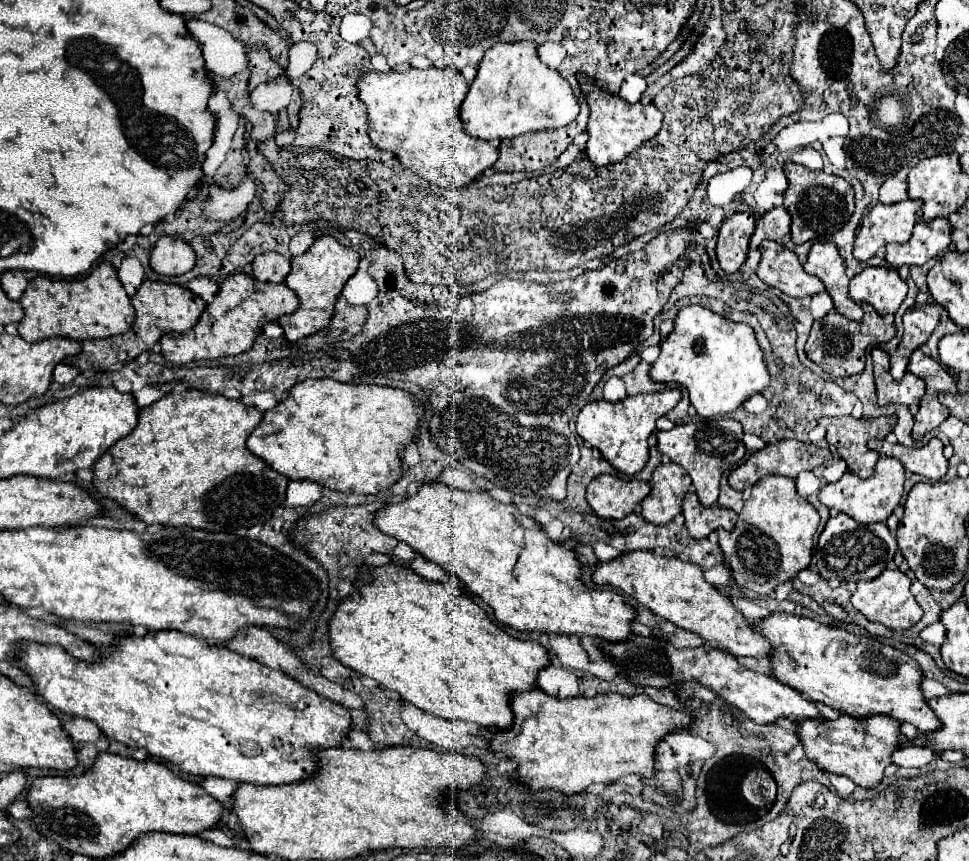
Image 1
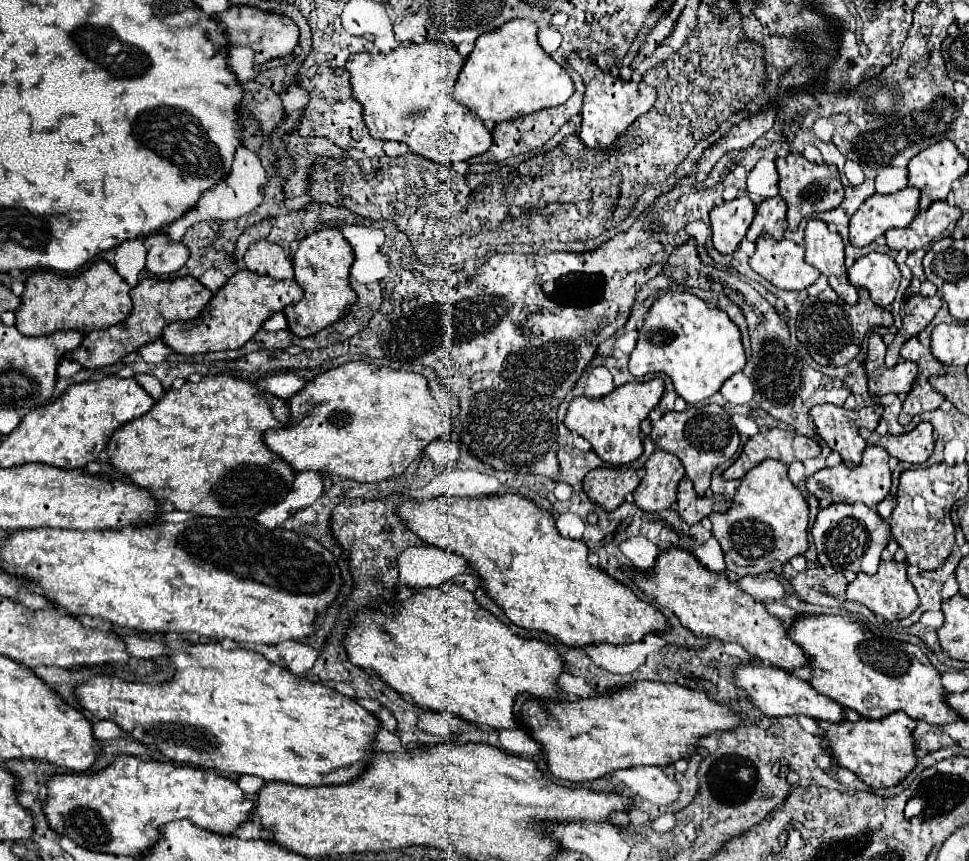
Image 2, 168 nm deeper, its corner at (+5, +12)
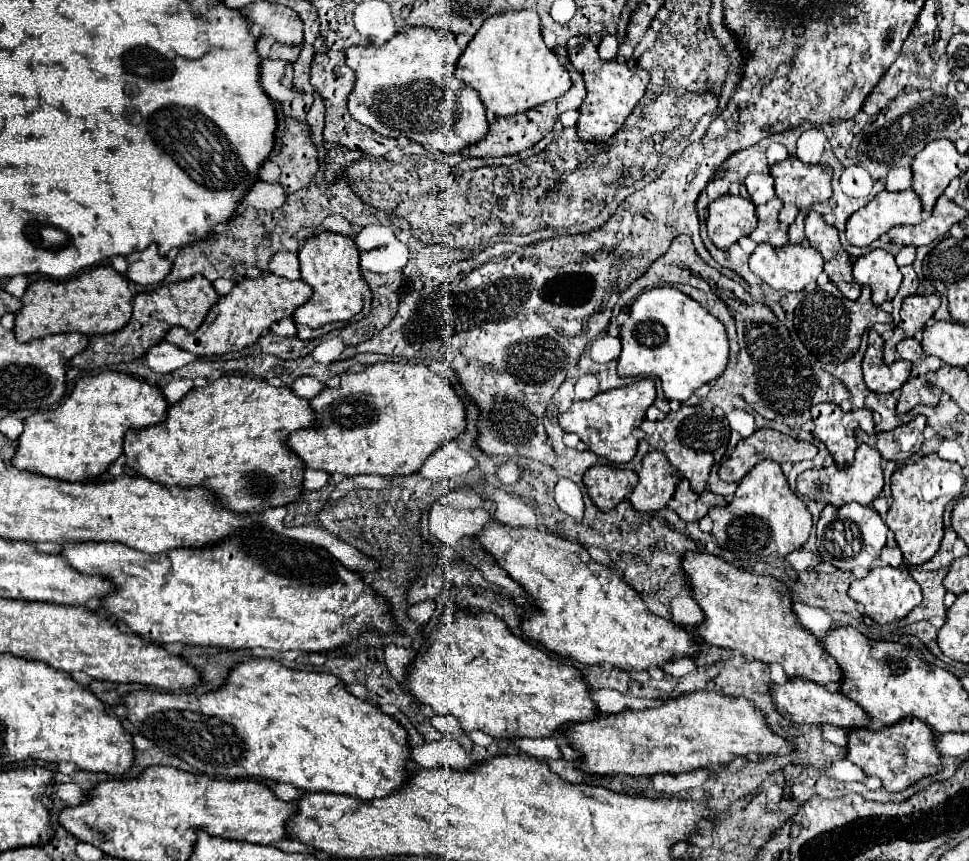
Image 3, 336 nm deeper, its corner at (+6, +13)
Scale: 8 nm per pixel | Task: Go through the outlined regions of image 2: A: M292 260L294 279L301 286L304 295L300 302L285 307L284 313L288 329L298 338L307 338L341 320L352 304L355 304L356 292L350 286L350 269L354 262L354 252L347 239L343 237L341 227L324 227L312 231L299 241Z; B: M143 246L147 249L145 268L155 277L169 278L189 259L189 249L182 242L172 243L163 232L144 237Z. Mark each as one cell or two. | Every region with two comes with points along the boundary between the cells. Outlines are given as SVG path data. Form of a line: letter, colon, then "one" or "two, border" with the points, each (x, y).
A: one
B: one

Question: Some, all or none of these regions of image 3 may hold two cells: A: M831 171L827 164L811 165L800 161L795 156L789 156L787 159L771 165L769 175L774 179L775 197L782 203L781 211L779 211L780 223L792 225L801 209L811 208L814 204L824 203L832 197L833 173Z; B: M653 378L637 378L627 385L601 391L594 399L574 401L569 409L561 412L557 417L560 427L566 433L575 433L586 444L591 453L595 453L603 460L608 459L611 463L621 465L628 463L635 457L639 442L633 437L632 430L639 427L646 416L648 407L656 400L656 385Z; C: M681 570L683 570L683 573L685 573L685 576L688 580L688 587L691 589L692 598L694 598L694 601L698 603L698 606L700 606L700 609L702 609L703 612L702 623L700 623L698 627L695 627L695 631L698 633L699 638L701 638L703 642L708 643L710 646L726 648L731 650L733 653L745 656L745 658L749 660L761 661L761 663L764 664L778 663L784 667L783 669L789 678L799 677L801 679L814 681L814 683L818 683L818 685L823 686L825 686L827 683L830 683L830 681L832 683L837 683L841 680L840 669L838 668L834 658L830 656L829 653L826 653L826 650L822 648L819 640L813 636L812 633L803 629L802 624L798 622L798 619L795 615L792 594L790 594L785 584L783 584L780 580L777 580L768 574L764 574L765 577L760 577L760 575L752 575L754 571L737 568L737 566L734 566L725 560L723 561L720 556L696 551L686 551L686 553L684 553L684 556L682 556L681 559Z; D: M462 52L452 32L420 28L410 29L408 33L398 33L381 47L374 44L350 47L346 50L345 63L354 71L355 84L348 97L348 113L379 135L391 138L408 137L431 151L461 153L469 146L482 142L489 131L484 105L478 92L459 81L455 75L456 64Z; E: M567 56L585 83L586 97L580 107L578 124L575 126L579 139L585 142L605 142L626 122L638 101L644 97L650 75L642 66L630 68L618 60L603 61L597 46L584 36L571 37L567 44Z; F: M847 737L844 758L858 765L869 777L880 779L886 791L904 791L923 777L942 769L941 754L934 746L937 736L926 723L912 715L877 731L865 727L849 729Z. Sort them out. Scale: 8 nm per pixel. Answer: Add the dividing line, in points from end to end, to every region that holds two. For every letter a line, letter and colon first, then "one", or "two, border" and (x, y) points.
A: one
B: one
C: one
D: one
E: one
F: one

